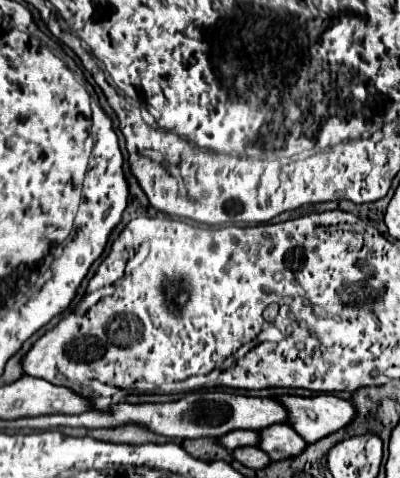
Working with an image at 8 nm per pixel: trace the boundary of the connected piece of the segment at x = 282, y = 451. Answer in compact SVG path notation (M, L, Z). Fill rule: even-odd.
M281 424L281 426L271 426L267 430L261 430L259 448L263 448L273 462L281 462L285 458L295 458L303 454L307 442L289 424Z

